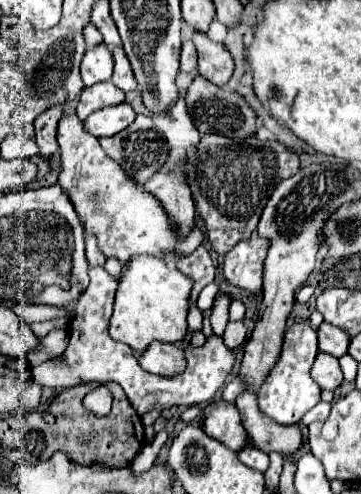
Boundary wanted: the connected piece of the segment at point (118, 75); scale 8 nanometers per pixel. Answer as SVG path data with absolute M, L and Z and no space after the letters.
M117 46L113 50L113 60L115 60L115 70L113 70L113 78L111 82L121 88L123 92L129 92L129 90L135 90L137 88L137 82L135 82L135 76L131 72L131 66L129 66L129 60L123 52L121 46Z

